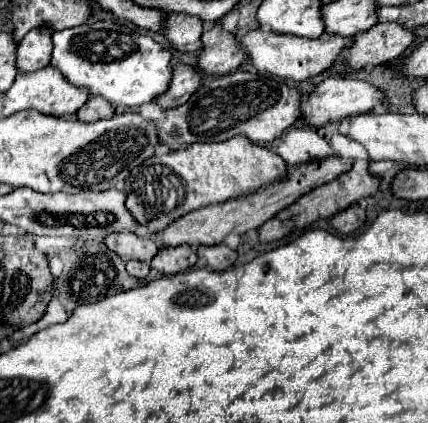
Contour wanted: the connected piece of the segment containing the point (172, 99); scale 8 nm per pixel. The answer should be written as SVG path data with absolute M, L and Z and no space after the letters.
M175 64L169 90L163 96L159 96L155 102L159 102L165 108L181 106L191 98L191 94L195 94L195 90L199 90L199 86L203 86L203 82L201 82L201 72L195 66Z

